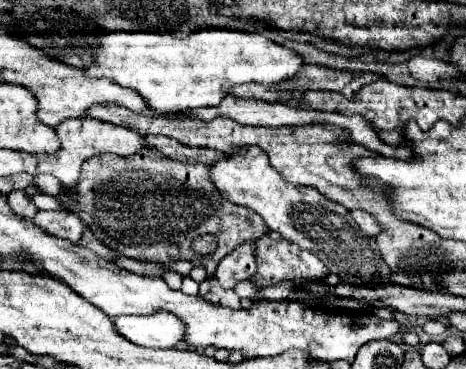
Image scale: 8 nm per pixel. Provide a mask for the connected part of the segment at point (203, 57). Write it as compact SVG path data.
M202 28L184 38L176 38L170 32L106 32L98 44L100 48L98 52L94 52L94 64L86 70L86 76L108 78L124 88L132 88L146 100L150 108L160 112L218 106L222 98L230 96L232 86L250 82L272 86L278 82L292 80L304 68L304 58L300 58L300 54L296 54L294 50L266 40L258 32L226 28Z

